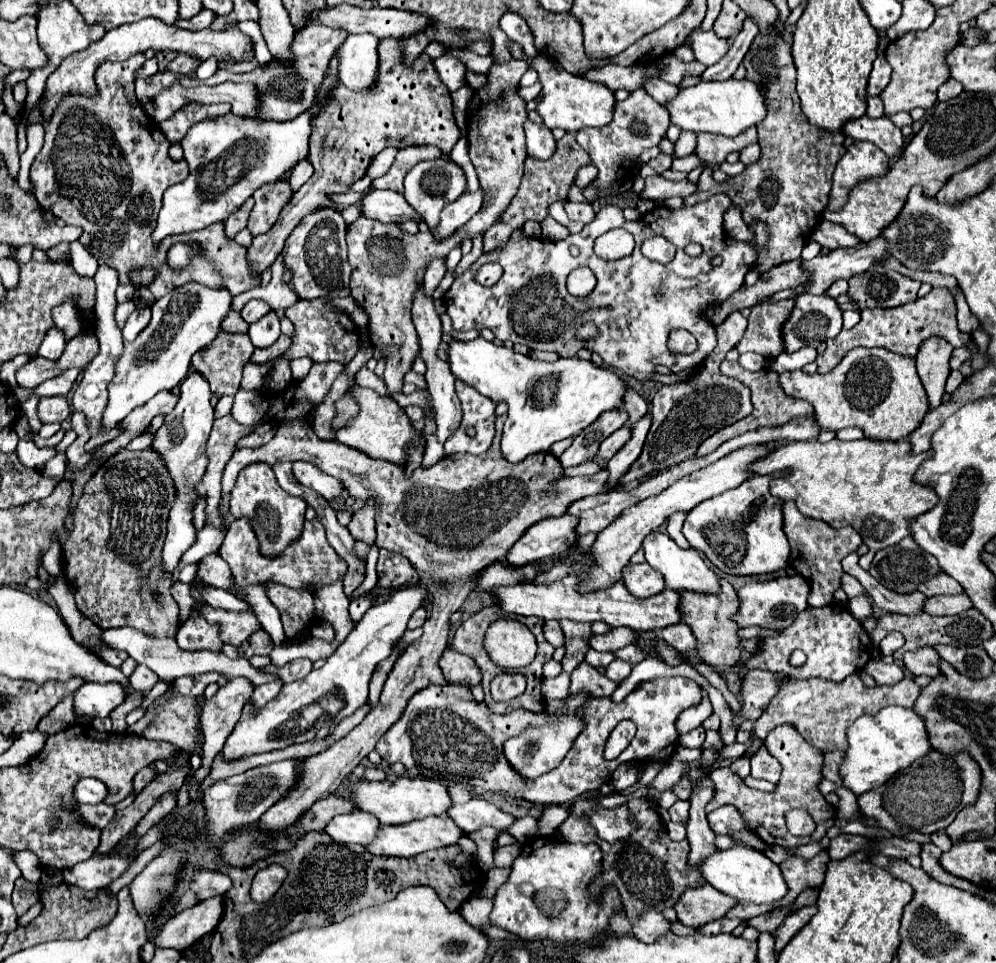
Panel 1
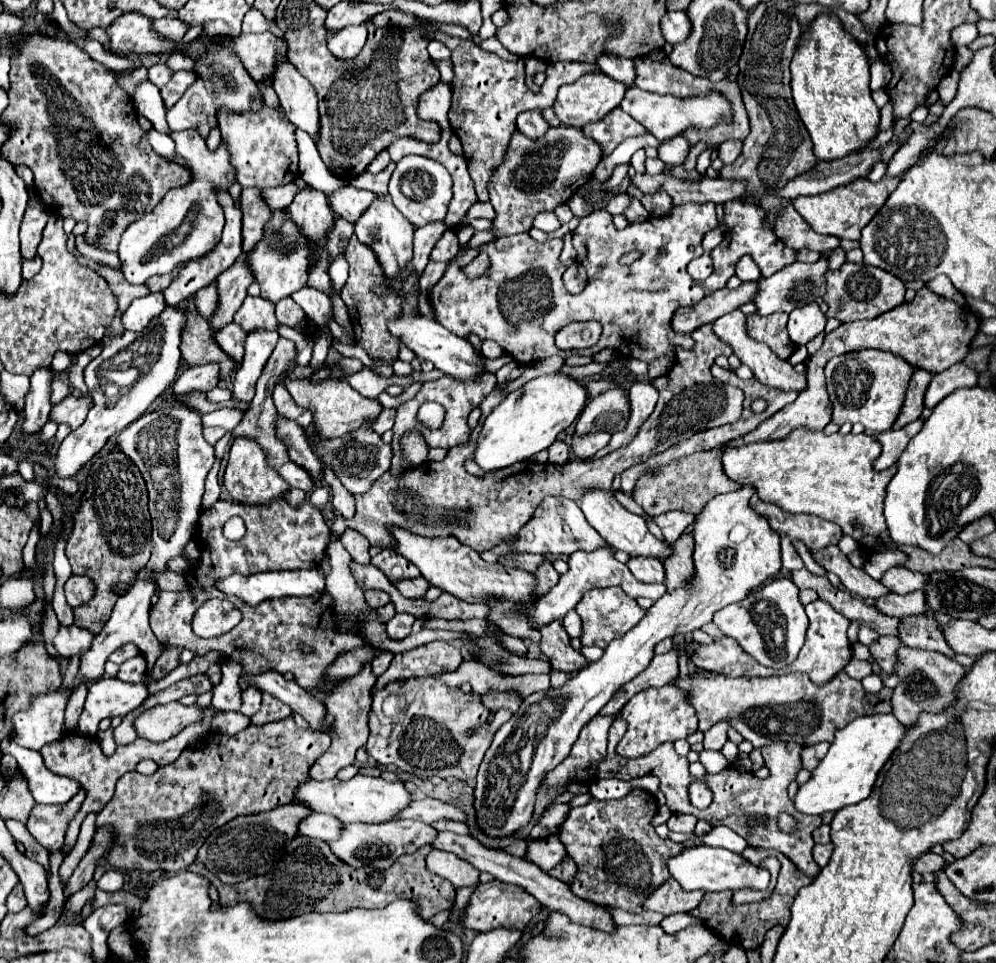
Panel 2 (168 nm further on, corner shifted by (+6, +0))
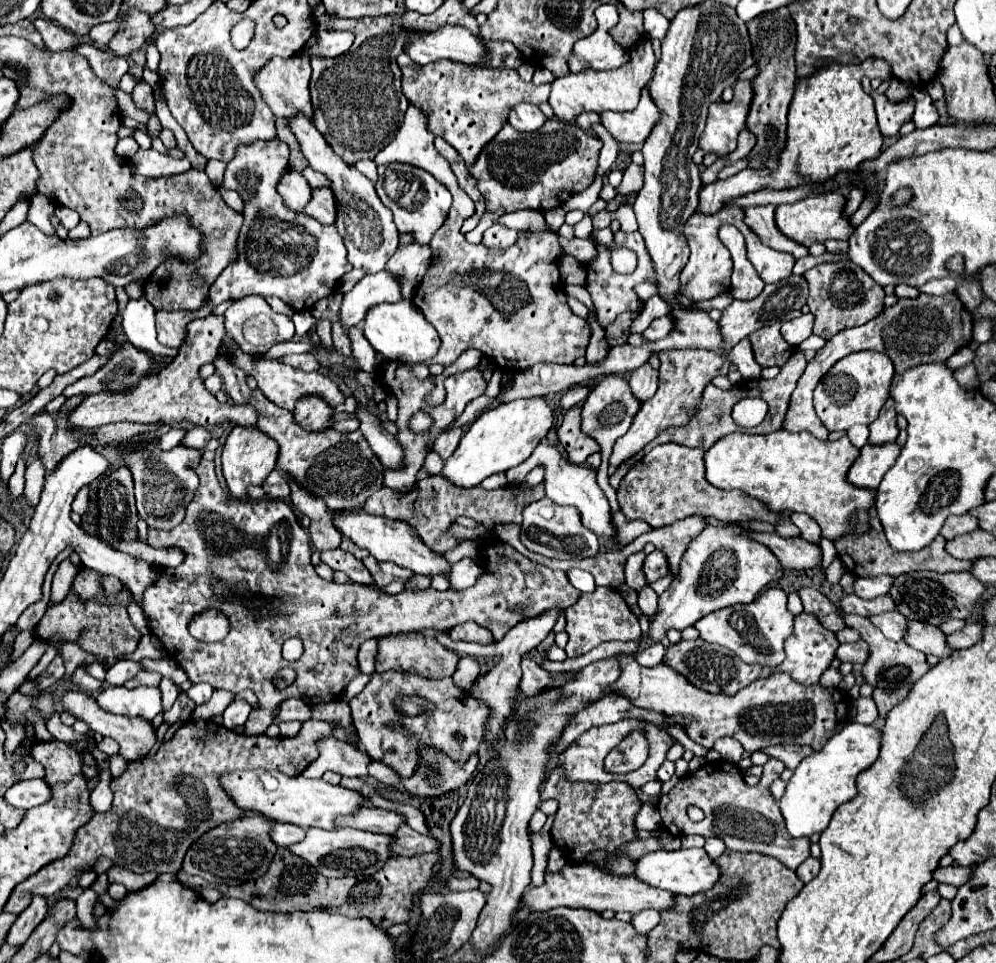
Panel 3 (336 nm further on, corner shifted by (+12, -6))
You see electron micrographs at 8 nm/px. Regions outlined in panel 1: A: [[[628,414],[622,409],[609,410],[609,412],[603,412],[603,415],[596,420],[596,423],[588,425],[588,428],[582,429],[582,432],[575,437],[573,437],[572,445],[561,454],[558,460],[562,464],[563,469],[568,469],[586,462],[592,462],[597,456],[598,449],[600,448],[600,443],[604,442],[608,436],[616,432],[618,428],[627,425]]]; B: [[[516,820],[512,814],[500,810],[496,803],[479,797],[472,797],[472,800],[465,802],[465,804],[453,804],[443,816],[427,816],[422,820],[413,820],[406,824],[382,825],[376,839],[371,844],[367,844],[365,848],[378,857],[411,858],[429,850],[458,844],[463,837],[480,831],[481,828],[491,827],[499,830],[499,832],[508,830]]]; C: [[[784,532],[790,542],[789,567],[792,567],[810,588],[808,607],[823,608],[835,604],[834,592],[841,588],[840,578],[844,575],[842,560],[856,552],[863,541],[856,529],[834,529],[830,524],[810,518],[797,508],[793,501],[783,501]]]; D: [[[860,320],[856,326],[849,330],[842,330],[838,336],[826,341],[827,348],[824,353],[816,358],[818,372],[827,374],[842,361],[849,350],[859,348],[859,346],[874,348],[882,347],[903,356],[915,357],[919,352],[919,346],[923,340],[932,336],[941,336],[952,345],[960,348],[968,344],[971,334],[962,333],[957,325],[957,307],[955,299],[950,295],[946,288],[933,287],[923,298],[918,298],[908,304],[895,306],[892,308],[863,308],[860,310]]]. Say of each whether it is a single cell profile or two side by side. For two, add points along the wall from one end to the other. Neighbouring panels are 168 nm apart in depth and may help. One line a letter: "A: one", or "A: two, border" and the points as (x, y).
A: one
B: two, border (445, 814), (456, 824), (466, 835)
C: one
D: one

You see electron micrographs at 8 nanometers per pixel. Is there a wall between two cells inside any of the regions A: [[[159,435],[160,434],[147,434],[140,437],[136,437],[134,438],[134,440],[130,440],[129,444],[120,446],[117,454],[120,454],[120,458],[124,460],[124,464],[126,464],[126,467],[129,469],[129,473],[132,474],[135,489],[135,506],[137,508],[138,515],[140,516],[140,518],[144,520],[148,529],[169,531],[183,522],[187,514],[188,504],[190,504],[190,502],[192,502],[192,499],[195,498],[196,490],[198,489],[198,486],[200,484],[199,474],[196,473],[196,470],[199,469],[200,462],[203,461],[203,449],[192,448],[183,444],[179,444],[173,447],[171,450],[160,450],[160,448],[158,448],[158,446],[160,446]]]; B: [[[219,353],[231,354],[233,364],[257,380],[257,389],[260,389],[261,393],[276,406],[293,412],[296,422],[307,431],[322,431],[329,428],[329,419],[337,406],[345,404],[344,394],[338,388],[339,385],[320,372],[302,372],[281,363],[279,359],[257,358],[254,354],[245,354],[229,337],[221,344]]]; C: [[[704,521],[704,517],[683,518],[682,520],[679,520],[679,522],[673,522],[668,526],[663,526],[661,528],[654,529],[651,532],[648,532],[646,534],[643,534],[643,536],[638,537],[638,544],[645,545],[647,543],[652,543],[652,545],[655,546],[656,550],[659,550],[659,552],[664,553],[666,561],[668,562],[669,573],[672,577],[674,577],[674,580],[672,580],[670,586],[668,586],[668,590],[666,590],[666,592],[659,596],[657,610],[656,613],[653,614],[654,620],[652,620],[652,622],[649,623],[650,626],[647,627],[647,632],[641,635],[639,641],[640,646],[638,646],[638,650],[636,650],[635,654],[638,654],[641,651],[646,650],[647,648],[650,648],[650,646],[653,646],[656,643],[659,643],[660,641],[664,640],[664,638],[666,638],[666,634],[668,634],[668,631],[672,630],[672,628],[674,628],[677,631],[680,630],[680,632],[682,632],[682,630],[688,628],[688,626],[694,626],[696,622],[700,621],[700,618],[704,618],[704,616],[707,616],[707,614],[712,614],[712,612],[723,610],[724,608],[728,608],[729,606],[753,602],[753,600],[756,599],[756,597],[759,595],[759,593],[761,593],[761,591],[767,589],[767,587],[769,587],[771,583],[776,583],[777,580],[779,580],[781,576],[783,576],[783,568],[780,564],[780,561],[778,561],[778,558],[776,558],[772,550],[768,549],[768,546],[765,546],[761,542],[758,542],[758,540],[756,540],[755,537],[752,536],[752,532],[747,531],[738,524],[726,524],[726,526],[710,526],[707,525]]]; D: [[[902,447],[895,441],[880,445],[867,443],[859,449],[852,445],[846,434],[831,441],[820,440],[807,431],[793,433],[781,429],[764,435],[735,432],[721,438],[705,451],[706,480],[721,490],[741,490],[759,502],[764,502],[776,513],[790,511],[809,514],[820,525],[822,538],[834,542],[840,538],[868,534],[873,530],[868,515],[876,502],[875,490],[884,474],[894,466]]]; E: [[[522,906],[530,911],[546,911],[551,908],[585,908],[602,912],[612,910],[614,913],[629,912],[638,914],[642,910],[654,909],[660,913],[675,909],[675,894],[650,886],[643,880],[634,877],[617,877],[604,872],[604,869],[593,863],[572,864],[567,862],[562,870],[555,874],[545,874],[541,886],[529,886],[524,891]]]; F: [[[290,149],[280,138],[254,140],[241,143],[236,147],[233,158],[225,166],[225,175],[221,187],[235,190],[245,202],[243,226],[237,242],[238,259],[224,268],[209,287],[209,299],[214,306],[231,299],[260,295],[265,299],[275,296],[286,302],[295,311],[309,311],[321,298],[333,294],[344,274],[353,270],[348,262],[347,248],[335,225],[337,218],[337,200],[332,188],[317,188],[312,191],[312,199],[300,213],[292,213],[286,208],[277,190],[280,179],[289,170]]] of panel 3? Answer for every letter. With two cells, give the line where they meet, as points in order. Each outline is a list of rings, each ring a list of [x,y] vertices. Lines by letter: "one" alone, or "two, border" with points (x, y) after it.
A: one
B: two, border (335, 409), (321, 397), (306, 396), (295, 404), (293, 411)
C: two, border (706, 524), (687, 544), (674, 577)
D: two, border (860, 449), (856, 460), (847, 471), (847, 477), (856, 485), (870, 487), (874, 490)
E: one
F: two, border (302, 213), (311, 215), (317, 221), (324, 224), (334, 225)

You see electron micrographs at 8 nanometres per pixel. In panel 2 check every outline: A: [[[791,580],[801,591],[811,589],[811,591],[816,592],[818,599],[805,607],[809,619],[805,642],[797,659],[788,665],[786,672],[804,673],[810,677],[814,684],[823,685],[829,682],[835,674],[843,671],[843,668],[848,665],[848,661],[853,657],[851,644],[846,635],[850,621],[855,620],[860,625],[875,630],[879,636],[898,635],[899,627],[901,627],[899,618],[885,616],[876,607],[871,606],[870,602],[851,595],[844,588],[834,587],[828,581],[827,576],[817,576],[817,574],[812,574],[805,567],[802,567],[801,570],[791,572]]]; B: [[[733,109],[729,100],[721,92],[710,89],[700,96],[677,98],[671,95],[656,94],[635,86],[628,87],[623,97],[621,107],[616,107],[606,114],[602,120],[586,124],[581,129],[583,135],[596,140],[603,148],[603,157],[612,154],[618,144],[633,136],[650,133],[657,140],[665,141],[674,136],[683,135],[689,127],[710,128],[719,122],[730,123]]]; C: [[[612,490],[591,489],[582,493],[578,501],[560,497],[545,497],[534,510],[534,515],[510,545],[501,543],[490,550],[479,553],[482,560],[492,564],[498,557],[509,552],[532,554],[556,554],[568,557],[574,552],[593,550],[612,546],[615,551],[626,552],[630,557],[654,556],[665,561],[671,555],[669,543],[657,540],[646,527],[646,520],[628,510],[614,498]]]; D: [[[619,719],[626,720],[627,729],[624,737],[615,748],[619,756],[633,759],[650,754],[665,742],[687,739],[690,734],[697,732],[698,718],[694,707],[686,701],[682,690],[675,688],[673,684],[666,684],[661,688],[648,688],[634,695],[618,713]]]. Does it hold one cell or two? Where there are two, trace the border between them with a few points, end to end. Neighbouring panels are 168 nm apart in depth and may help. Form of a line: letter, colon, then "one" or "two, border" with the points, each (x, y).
A: two, border (818, 599), (825, 601), (850, 620)
B: two, border (620, 107), (631, 115), (647, 132)
C: two, border (577, 501), (576, 503), (585, 520), (607, 544)
D: one

